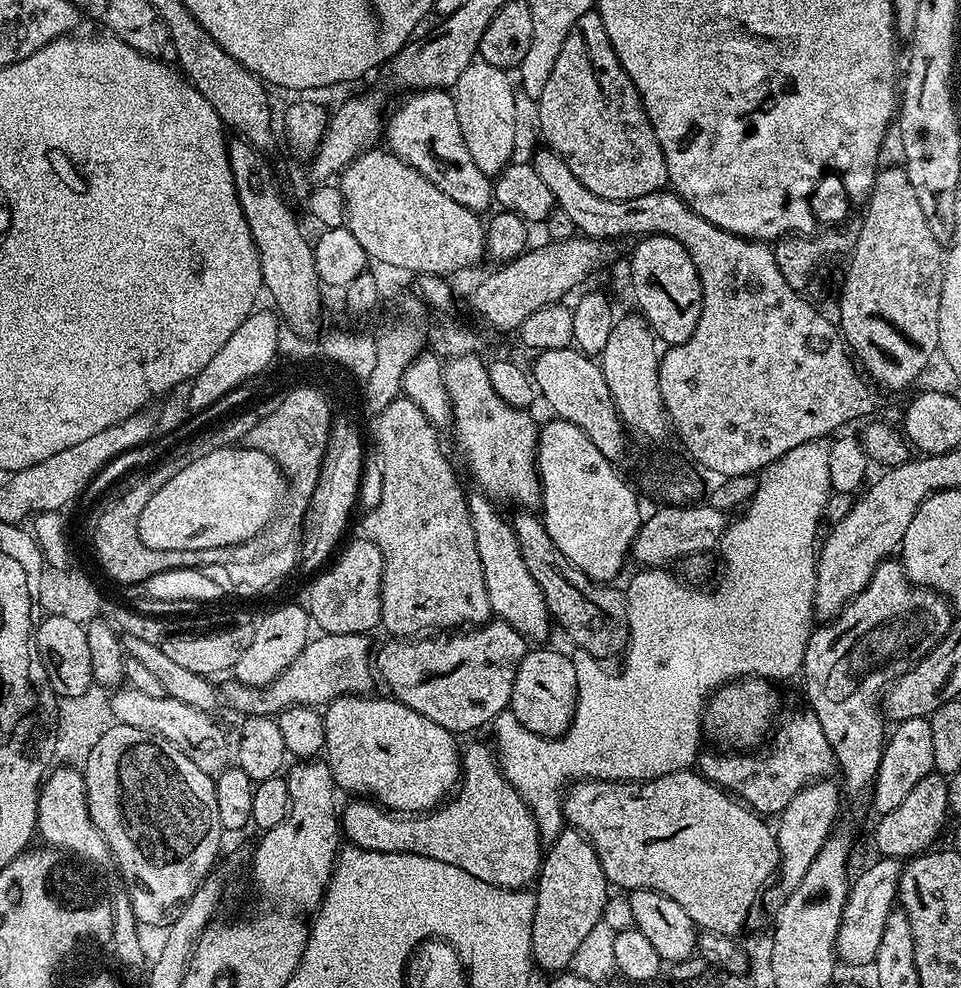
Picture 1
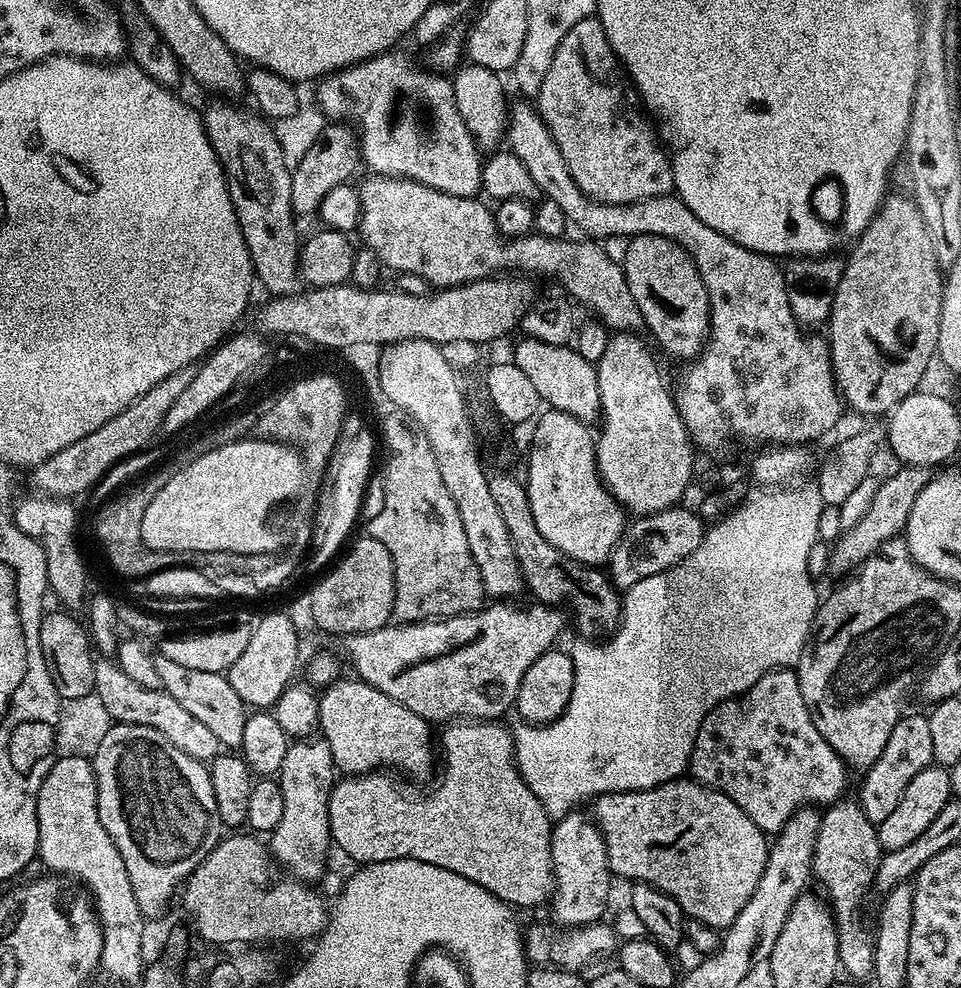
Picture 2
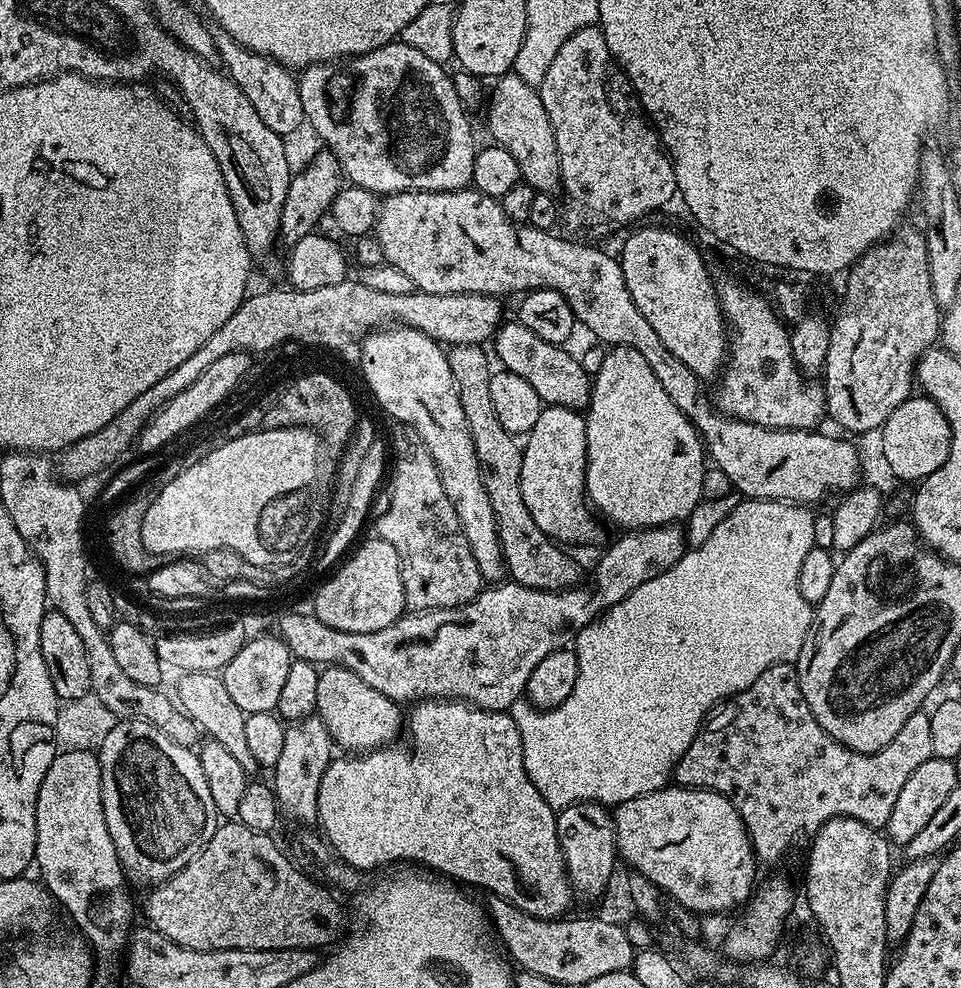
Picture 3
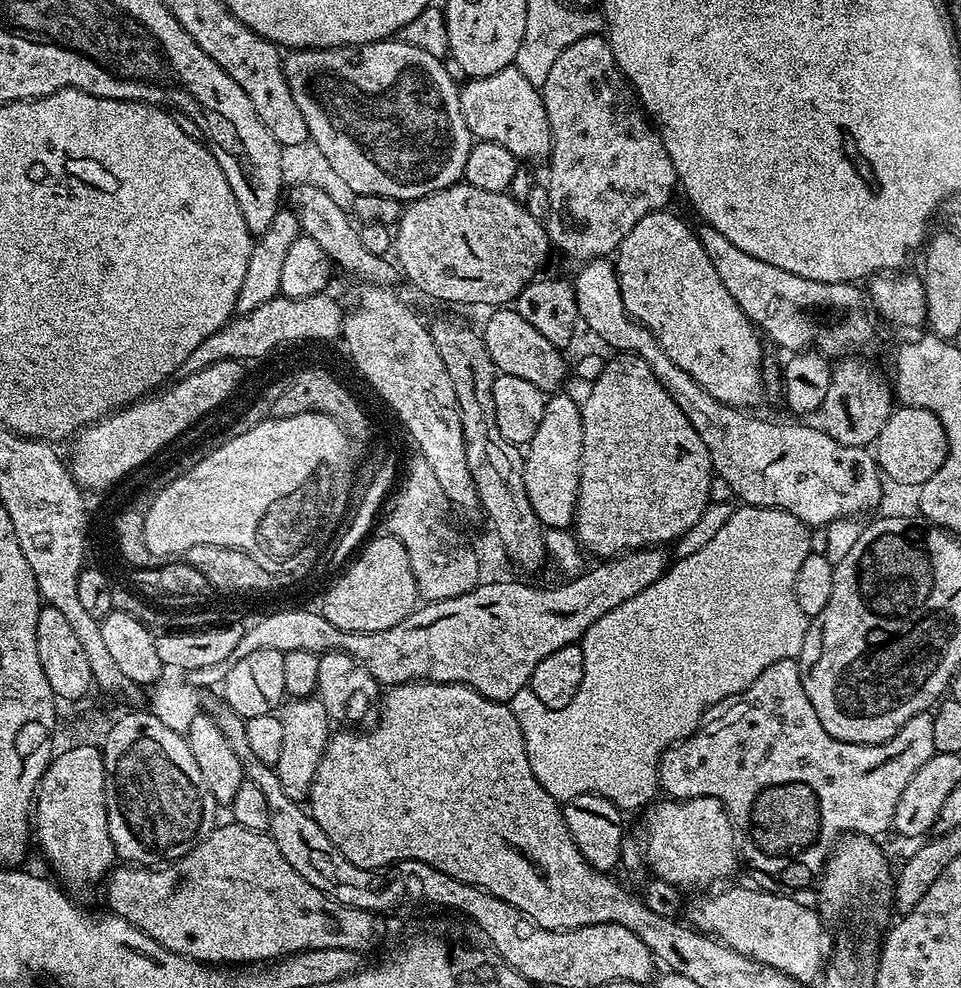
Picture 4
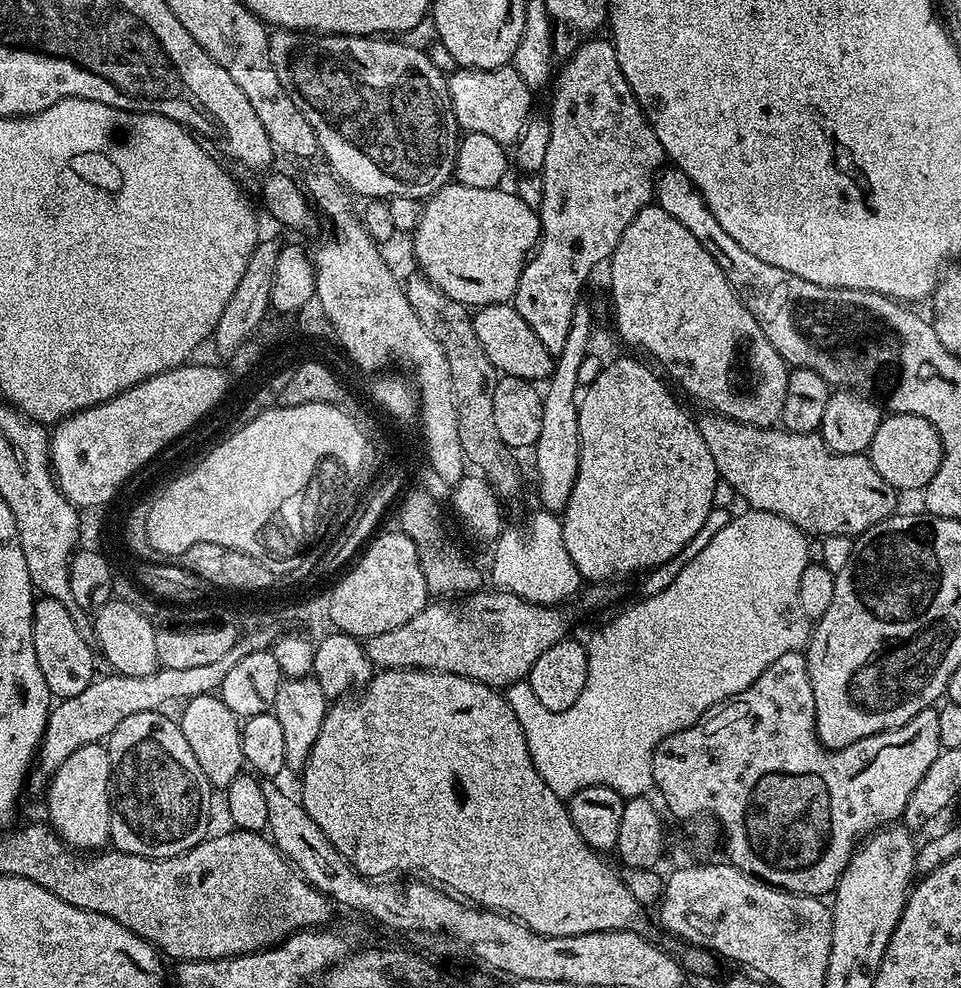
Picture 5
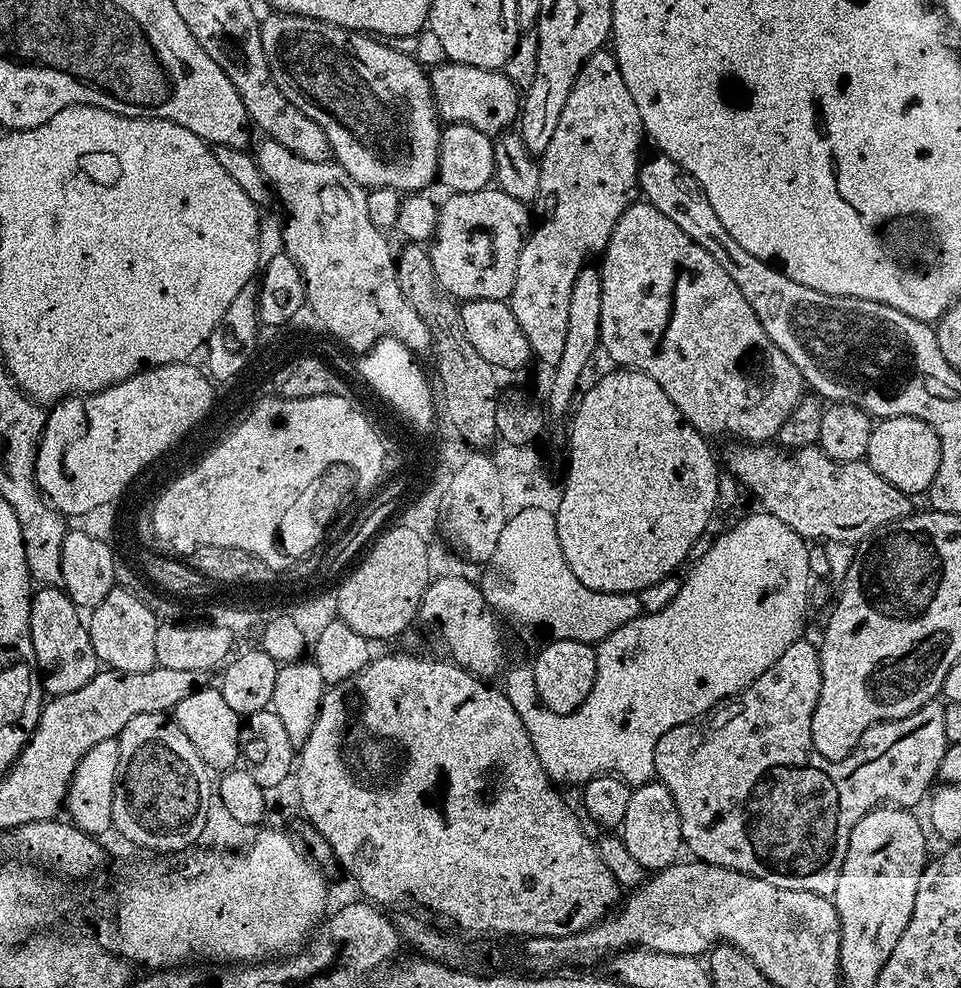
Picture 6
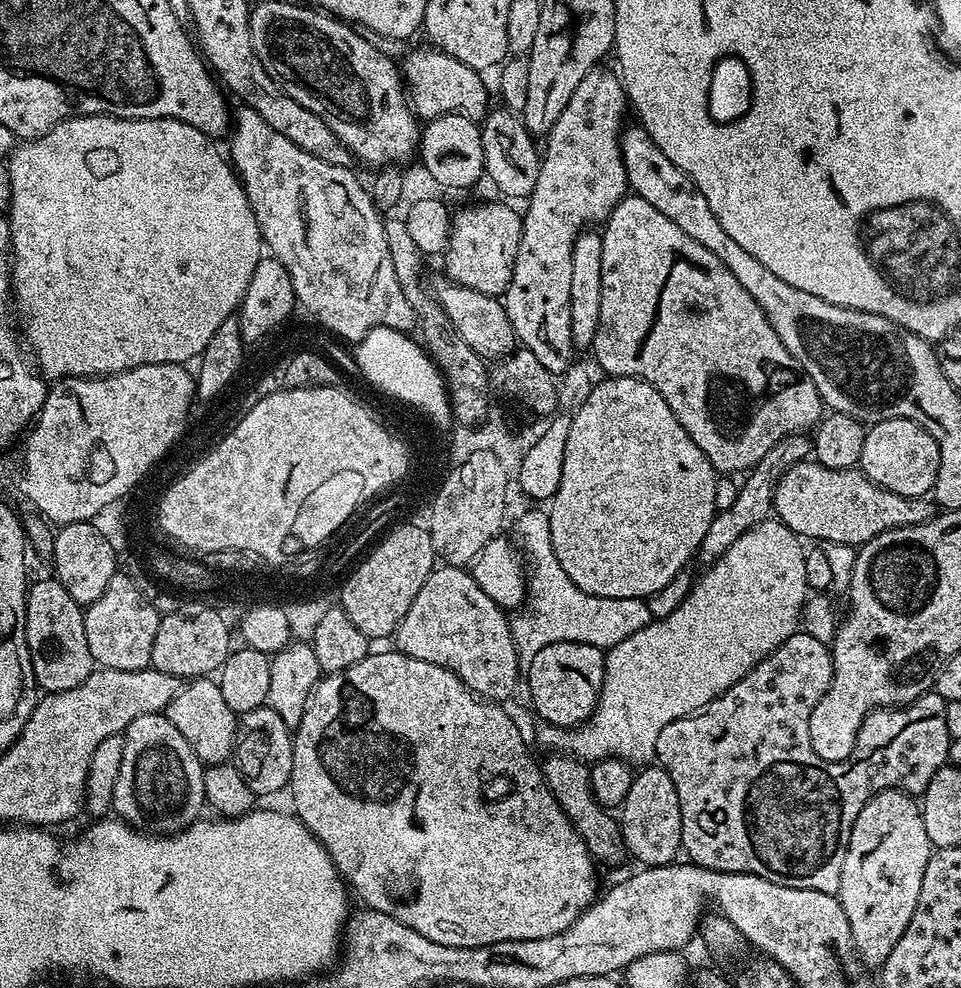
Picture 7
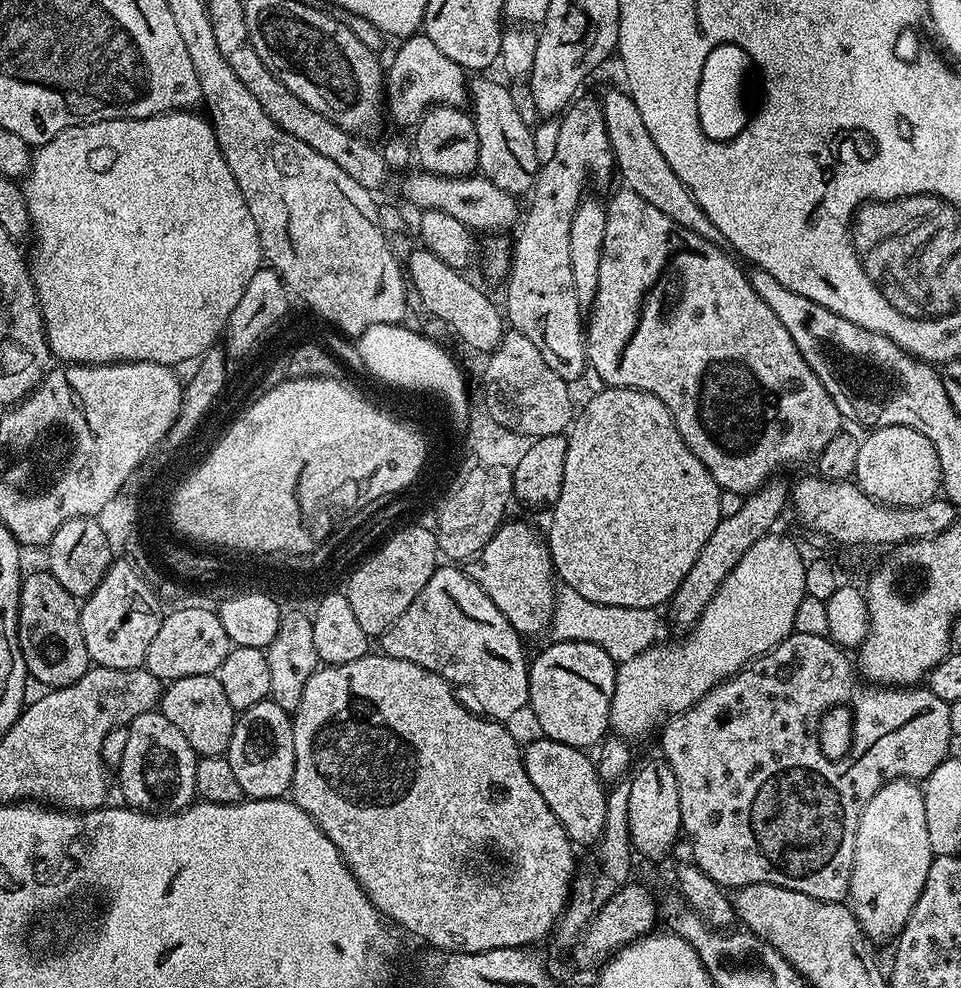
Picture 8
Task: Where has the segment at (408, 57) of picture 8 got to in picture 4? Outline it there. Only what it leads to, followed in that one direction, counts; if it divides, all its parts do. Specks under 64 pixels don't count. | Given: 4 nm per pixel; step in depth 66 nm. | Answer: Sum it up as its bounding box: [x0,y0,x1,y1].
[460,68,552,162]

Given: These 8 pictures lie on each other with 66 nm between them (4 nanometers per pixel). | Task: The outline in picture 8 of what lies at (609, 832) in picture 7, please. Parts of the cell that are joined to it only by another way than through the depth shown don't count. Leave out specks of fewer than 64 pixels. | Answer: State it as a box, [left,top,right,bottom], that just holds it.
[522,739,608,845]

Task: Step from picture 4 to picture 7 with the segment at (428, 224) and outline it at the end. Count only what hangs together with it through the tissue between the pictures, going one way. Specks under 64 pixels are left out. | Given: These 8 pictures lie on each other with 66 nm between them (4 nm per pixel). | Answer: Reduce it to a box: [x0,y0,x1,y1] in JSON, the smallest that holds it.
[443,202,524,298]

